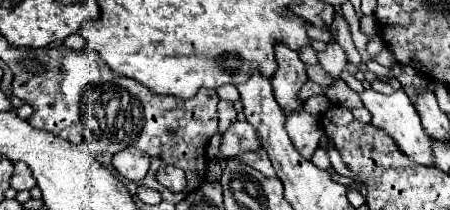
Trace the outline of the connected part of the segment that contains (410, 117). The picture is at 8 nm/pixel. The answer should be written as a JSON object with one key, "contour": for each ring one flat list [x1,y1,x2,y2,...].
{"contour":[[367,88,363,90,361,94,361,100,363,100,363,106,371,112,371,124,379,126,381,130,385,130,389,136,393,136,393,140,397,142,397,146,411,158,415,160,417,164,423,164,423,166,433,166,433,158,431,158,431,148,429,148,429,136,425,134,421,122,419,122,419,116,415,114,415,106,411,104,409,96,403,92,403,88,391,92,391,94,383,94,383,92,377,92,373,88]]}

